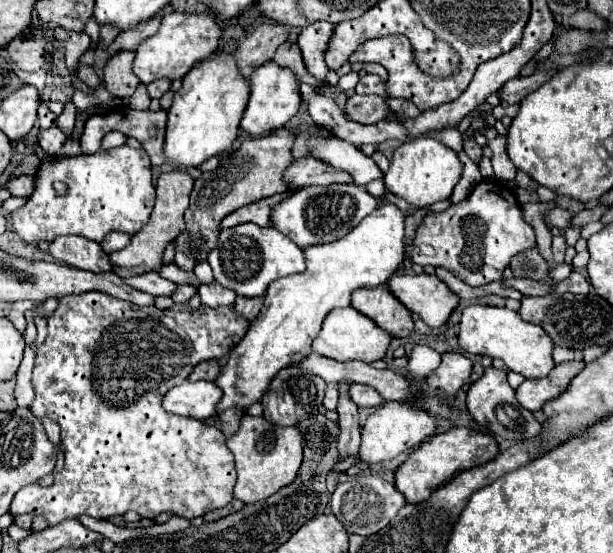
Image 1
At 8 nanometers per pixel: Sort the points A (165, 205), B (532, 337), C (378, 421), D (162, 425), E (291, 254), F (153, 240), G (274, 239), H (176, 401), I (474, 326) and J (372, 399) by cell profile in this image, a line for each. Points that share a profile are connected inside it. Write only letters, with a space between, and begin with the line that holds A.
A F
B I
C
D
E G
H
J

